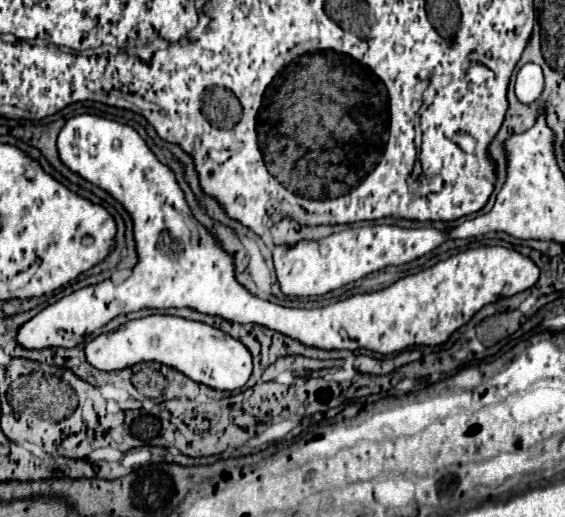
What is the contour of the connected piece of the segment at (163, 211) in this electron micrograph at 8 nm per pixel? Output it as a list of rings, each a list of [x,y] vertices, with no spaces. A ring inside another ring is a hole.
[[[94,114],[74,116],[60,130],[58,152],[60,160],[72,172],[106,190],[128,210],[134,220],[134,240],[140,260],[130,278],[118,286],[104,280],[46,306],[20,328],[18,344],[24,348],[74,348],[84,336],[102,328],[122,312],[188,306],[230,322],[264,324],[314,348],[366,348],[378,354],[394,354],[416,344],[436,346],[446,342],[482,306],[500,300],[506,286],[510,286],[510,296],[514,296],[532,288],[540,278],[540,268],[528,256],[504,246],[480,246],[450,256],[418,274],[400,278],[378,292],[356,294],[310,310],[278,306],[250,294],[236,280],[232,254],[194,218],[174,172],[158,160],[132,126]]]

